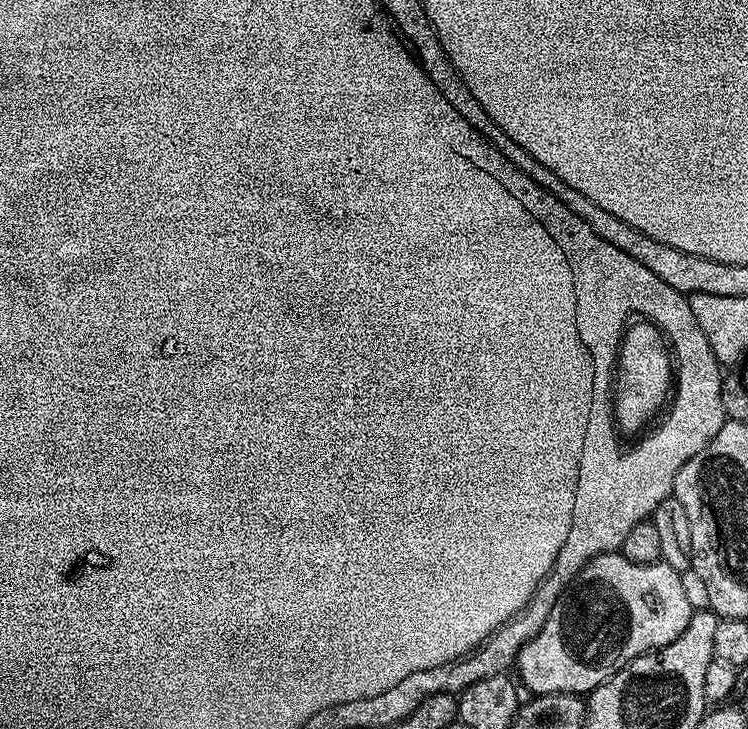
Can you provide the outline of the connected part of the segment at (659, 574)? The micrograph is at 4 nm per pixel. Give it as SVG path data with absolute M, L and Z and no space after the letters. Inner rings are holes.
M619 551L608 552L605 556L596 556L589 560L577 575L575 580L568 585L563 596L556 601L556 605L550 610L544 625L538 630L534 639L529 640L523 648L520 649L518 665L520 664L520 676L518 680L521 685L524 684L536 696L551 696L553 694L587 694L592 689L597 688L602 682L606 682L615 672L622 668L627 668L636 656L642 656L645 652L653 651L657 648L664 648L667 644L673 644L679 636L686 630L694 609L690 602L686 602L686 590L682 590L682 575L673 570L669 564L635 564L630 562Z

